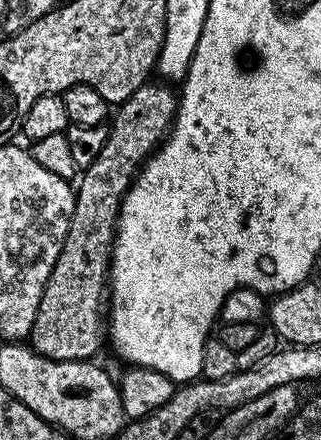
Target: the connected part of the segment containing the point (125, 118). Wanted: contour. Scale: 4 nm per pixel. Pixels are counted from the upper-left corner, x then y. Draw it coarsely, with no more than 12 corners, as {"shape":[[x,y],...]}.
{"shape":[[176,91],[118,103],[82,171],[29,345],[85,362],[105,342],[123,197],[167,137]]}

